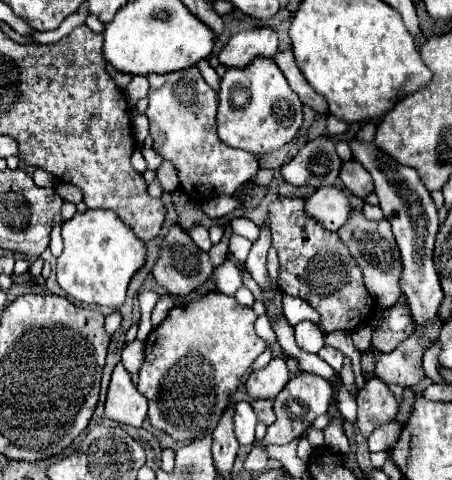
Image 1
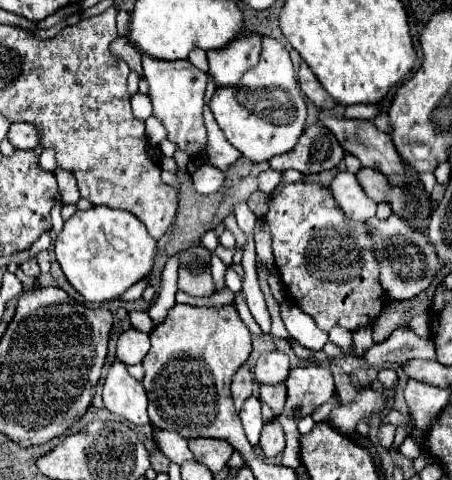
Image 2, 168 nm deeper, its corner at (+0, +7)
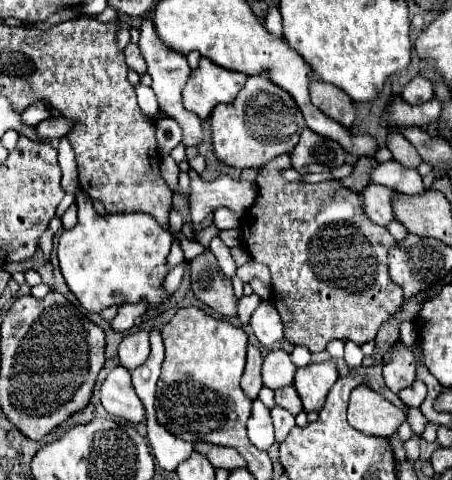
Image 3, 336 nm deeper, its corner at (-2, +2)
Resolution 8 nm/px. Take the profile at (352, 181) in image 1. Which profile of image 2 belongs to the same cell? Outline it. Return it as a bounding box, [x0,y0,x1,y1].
[356,167,404,217]

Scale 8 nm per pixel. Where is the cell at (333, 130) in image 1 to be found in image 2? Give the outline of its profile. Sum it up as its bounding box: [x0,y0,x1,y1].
[345,105,380,120]

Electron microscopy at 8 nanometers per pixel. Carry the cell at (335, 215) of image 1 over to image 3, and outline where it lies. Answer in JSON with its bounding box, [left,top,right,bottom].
[362,184,396,226]

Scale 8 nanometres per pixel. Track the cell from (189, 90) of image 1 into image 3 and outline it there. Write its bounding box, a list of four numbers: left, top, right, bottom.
[138,14,202,146]

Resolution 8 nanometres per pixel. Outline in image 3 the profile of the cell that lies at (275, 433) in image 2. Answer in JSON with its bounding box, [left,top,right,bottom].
[272,406,296,442]

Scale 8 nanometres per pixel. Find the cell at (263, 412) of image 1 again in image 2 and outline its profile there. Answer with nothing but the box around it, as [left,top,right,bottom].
[260,383,286,415]

